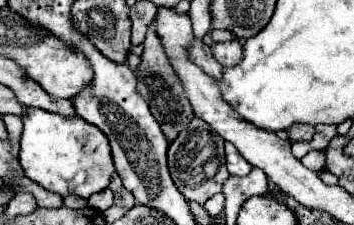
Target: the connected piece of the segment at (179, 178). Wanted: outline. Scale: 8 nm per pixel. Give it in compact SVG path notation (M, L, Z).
M193 118L179 134L177 140L169 144L169 172L177 186L177 190L189 202L205 204L213 194L221 192L223 182L229 178L229 170L225 168L225 154L223 154L223 138L209 128L201 118Z

